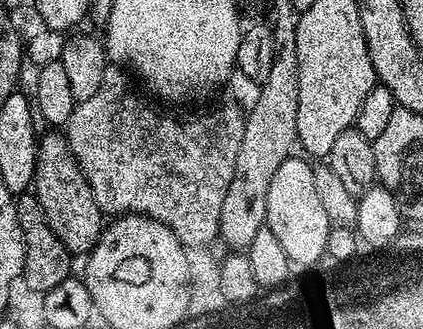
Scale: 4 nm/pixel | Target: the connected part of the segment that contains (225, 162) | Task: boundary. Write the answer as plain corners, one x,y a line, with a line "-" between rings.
108,64
101,88
89,100
75,103
73,116
69,116
65,127
69,148
85,180
89,180
89,188
93,188
93,200
97,200
104,215
144,214
165,224
184,248
210,247
211,241
220,237
221,206
233,179
237,152
245,133
244,111
234,104
226,104
200,114
162,114
139,98
130,81
126,69

